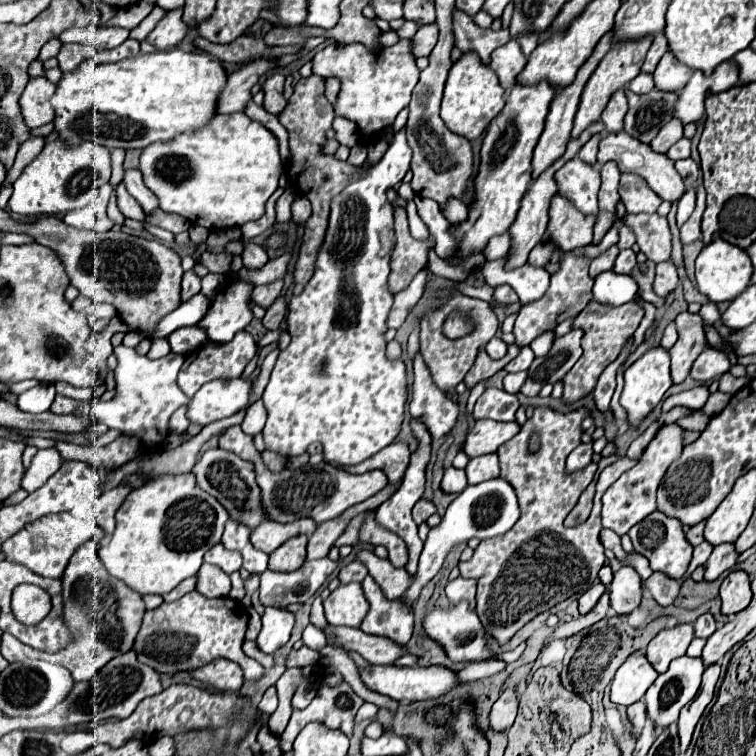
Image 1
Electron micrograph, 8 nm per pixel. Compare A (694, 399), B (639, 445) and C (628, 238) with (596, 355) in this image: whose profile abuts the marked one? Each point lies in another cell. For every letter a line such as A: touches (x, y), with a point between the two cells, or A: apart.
A: apart
B: apart
C: apart

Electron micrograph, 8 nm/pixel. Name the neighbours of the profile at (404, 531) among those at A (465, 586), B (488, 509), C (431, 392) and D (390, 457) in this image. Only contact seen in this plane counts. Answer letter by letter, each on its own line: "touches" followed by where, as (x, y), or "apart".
A: apart
B: touches (418, 559)
C: touches (423, 426)
D: touches (406, 468)

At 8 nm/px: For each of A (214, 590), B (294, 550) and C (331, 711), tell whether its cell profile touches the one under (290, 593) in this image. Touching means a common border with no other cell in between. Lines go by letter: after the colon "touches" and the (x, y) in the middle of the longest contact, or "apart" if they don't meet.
A: apart
B: touches (286, 571)
C: apart

